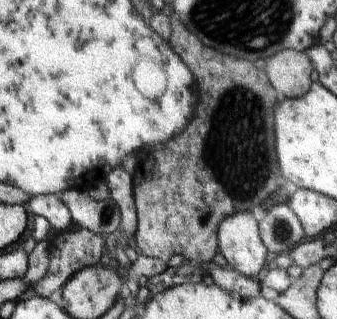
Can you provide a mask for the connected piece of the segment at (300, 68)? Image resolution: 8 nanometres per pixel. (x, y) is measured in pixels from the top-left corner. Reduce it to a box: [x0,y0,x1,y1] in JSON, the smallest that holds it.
[263,50,312,98]

